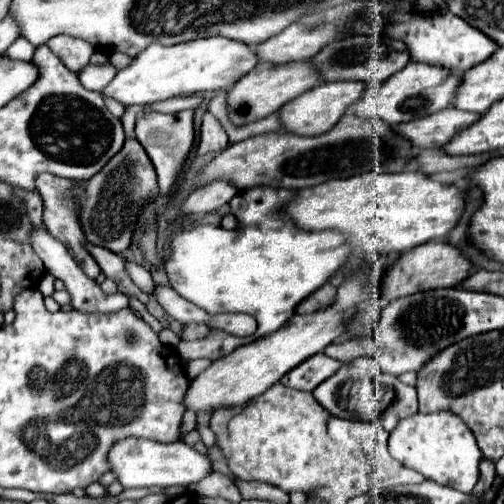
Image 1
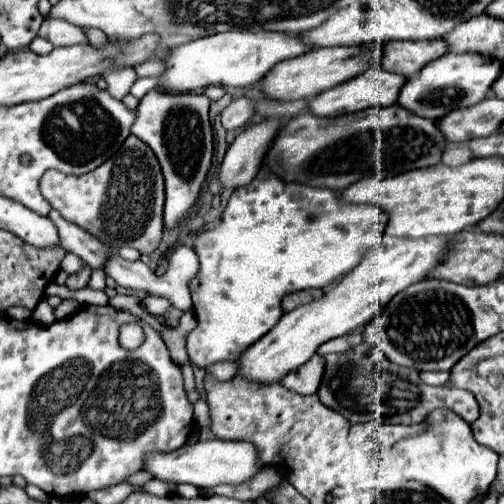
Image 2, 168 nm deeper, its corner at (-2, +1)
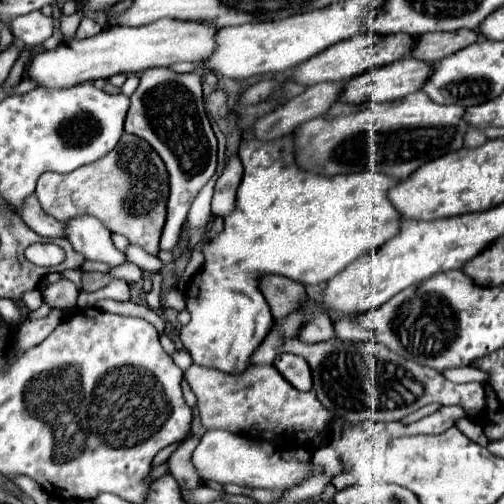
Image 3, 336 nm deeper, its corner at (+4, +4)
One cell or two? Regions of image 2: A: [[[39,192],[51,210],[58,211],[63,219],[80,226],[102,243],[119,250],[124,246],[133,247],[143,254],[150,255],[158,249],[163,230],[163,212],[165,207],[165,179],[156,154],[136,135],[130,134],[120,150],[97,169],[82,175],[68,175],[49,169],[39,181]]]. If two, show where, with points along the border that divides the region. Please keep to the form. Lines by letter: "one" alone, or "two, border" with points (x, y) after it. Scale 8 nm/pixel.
A: one

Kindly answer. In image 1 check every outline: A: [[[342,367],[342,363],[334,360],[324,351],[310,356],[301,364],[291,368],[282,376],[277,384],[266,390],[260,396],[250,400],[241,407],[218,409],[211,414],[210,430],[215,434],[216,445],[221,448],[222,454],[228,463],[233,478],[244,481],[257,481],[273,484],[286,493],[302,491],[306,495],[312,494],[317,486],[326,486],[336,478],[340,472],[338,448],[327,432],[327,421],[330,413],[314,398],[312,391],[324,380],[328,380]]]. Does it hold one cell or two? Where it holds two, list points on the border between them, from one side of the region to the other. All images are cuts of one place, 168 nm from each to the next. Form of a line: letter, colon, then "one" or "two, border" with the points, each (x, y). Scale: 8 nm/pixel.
A: two, border (279, 380), (283, 385), (310, 391)

